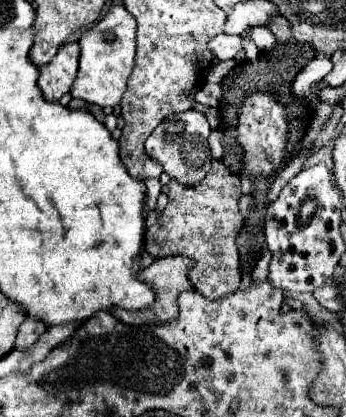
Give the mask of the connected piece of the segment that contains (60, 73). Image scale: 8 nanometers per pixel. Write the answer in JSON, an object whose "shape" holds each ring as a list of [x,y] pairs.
{"shape":[[[77,42],[63,44],[53,60],[39,68],[39,88],[43,98],[49,102],[57,102],[63,94],[71,90],[71,84],[77,76],[77,60],[79,60],[79,46]]]}

